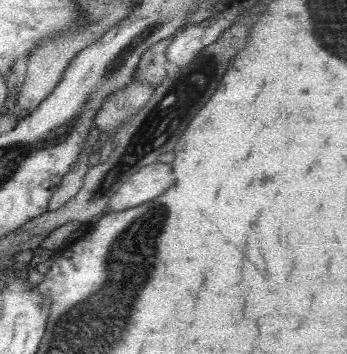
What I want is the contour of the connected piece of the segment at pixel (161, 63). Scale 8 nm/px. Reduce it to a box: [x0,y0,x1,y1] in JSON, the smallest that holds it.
[132,32,175,87]

